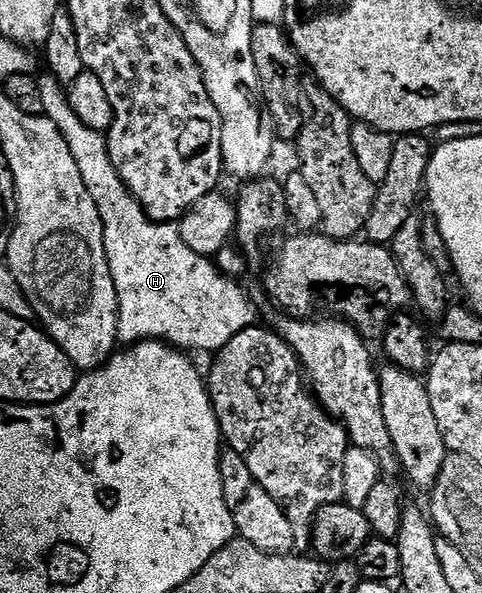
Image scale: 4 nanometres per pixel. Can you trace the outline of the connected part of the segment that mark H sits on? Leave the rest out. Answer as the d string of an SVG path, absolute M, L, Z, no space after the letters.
M51 75L41 76L39 83L40 94L44 100L43 116L50 118L66 139L66 147L70 147L70 155L74 155L74 163L78 163L82 183L86 183L86 191L90 191L104 224L106 259L110 263L110 275L118 291L117 342L127 347L136 345L139 341L162 341L181 351L201 349L202 352L208 353L207 355L212 355L216 350L226 347L226 343L230 343L230 339L234 339L238 331L257 324L258 317L251 299L236 286L237 282L233 278L220 272L209 258L190 251L190 247L182 243L179 224L151 221L145 215L143 207L124 186L123 179L110 159L105 134L86 127L86 123L82 123L82 119L74 115L65 86Z

